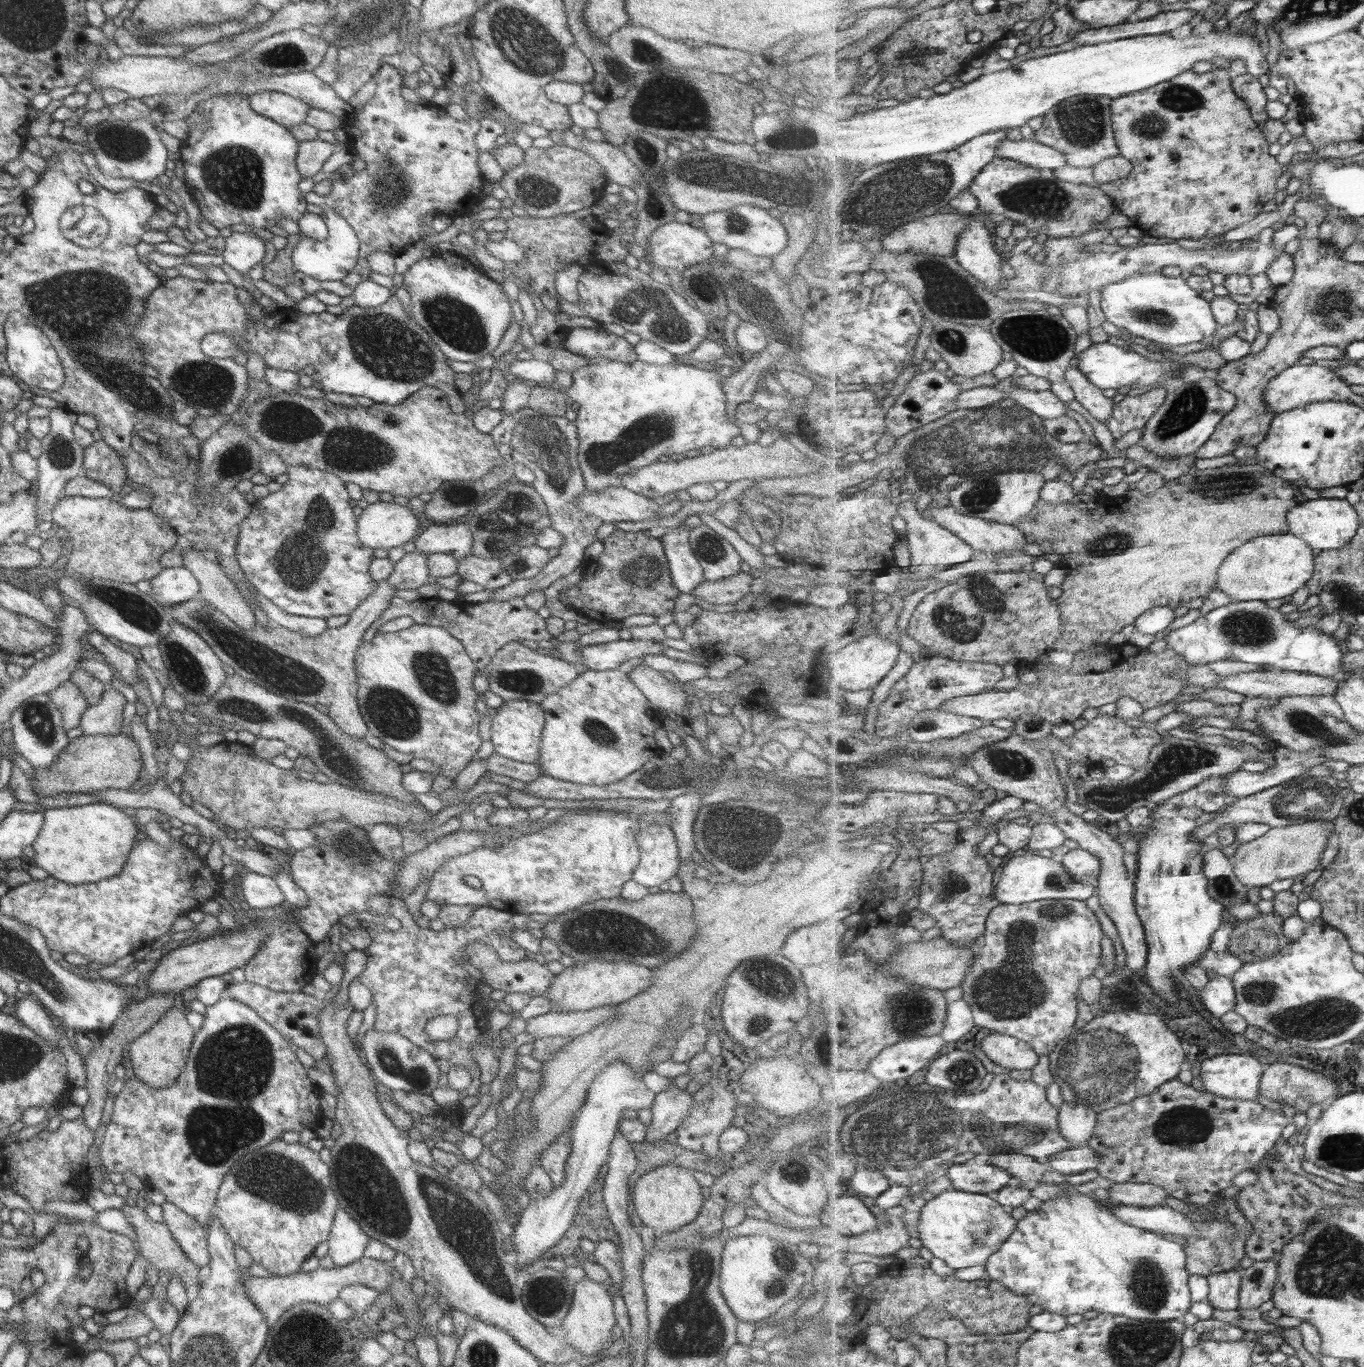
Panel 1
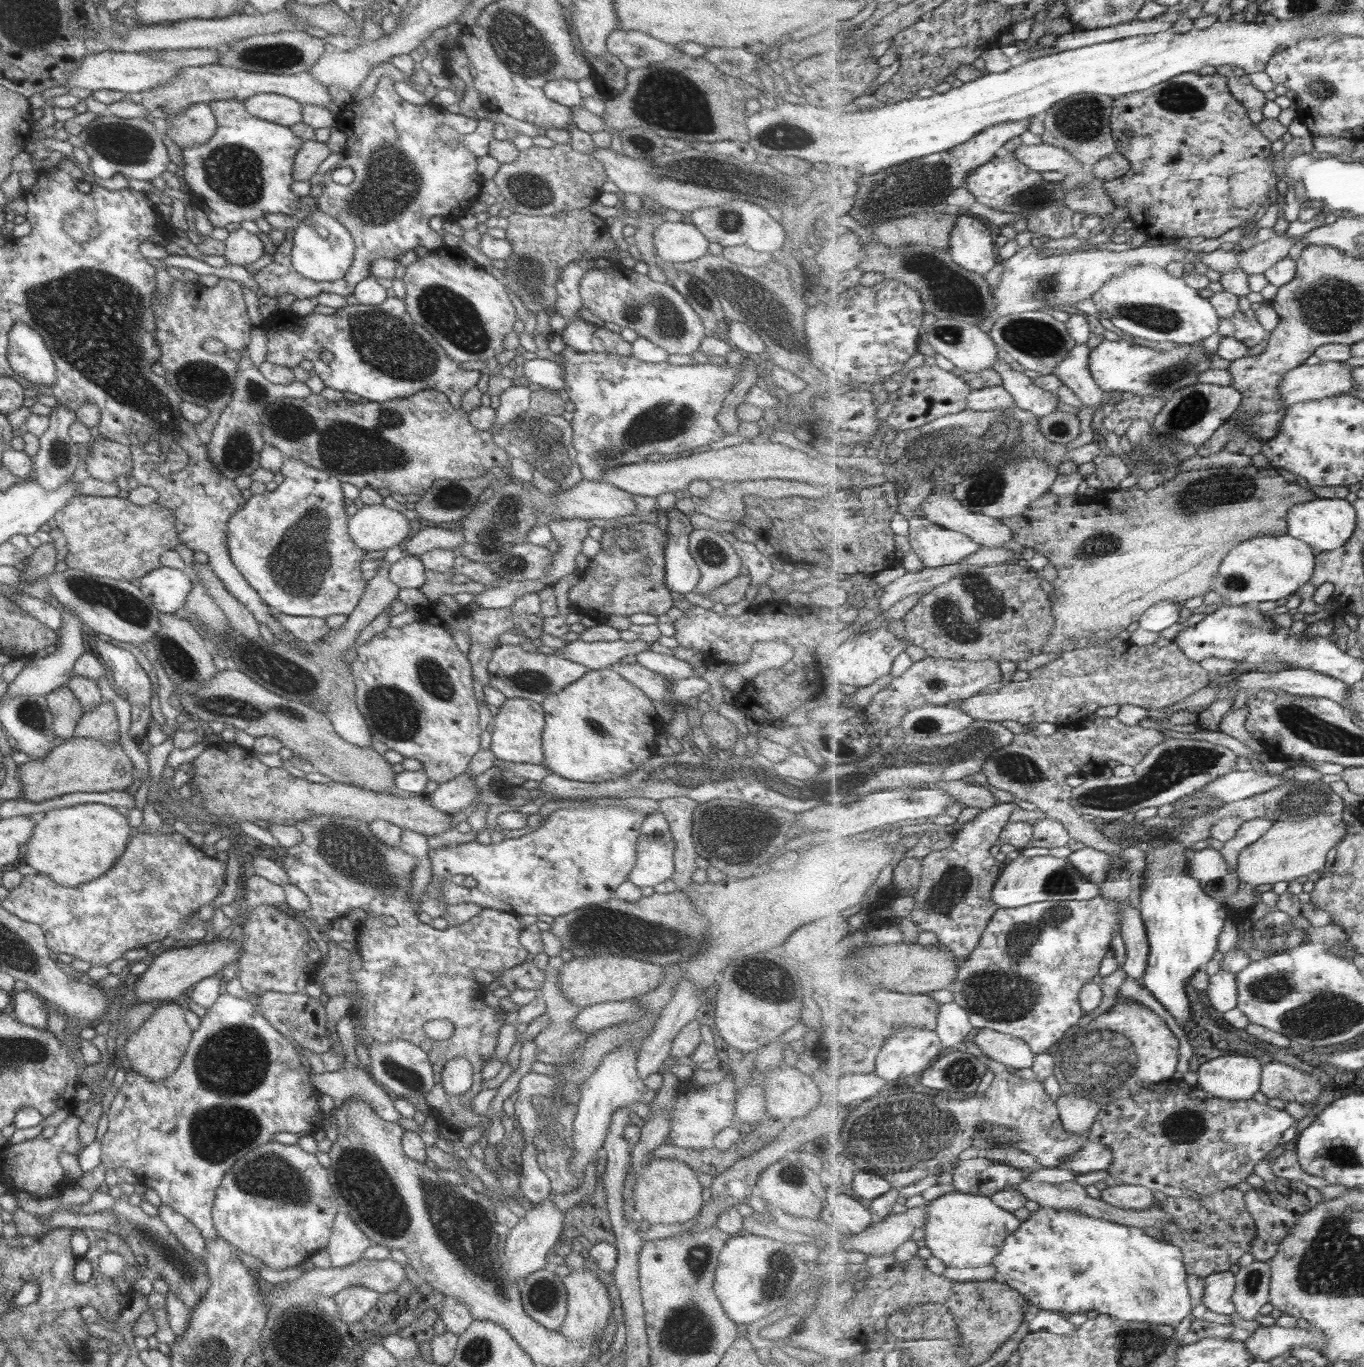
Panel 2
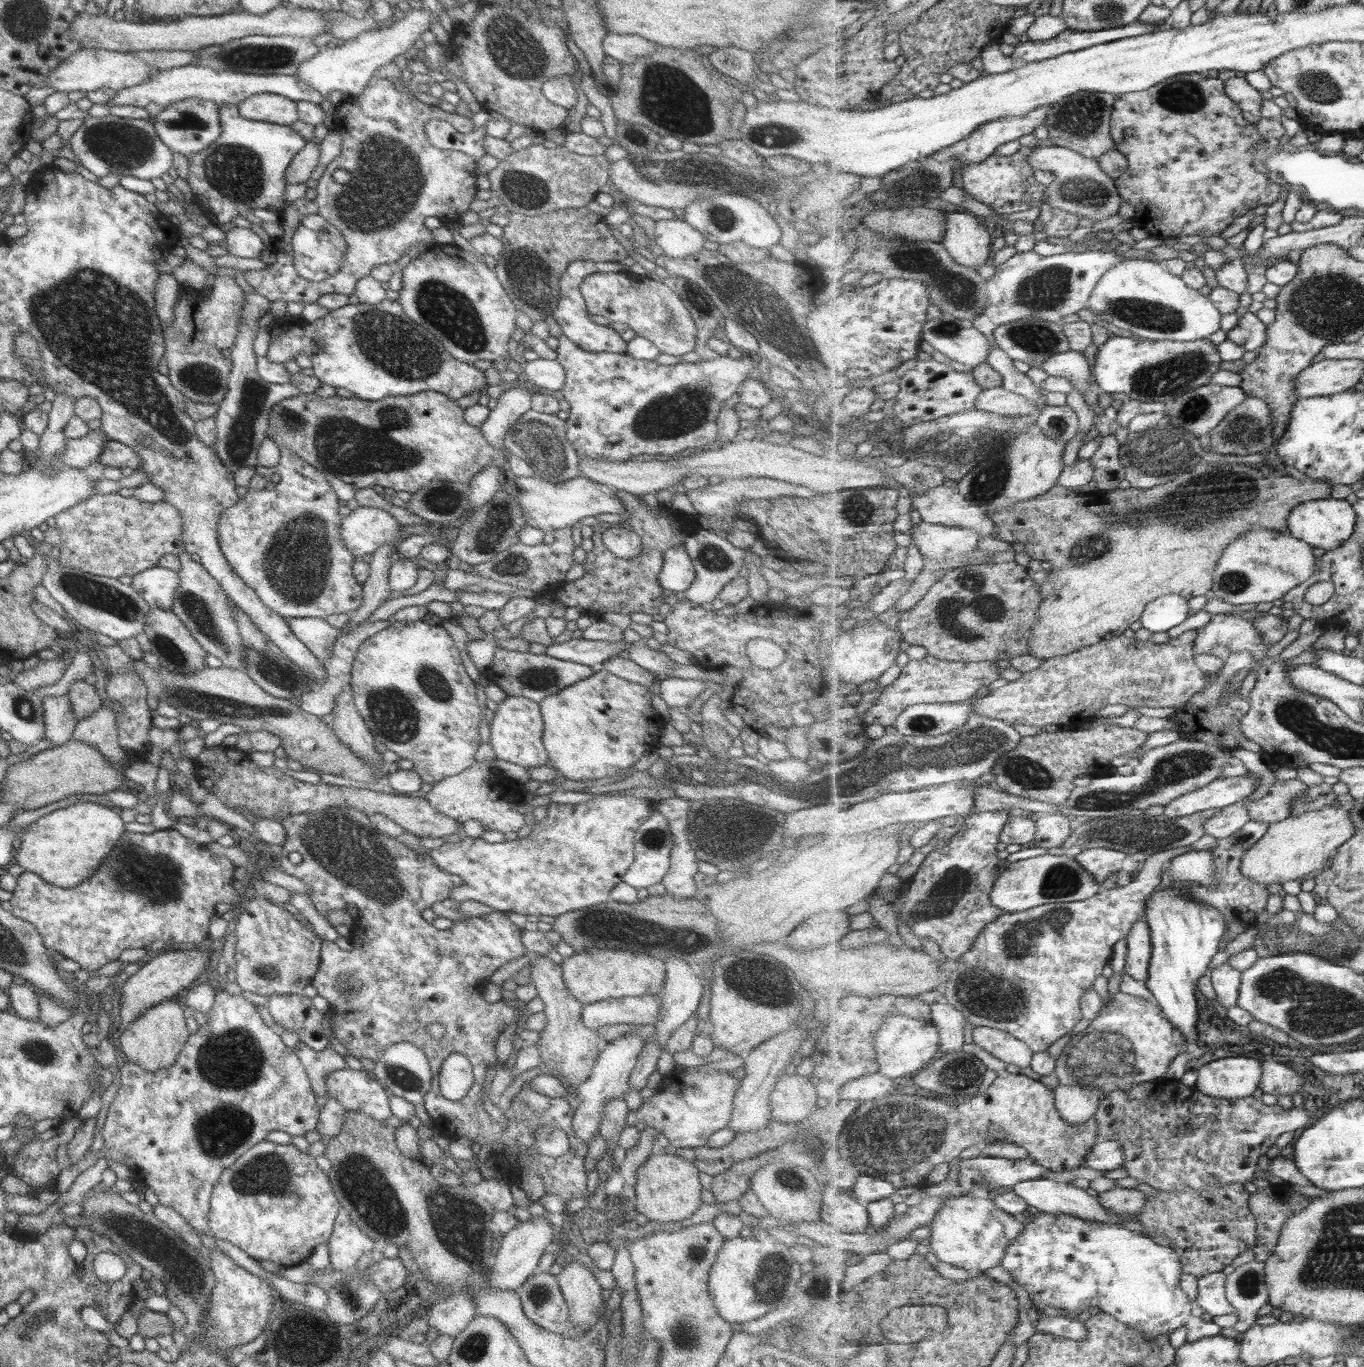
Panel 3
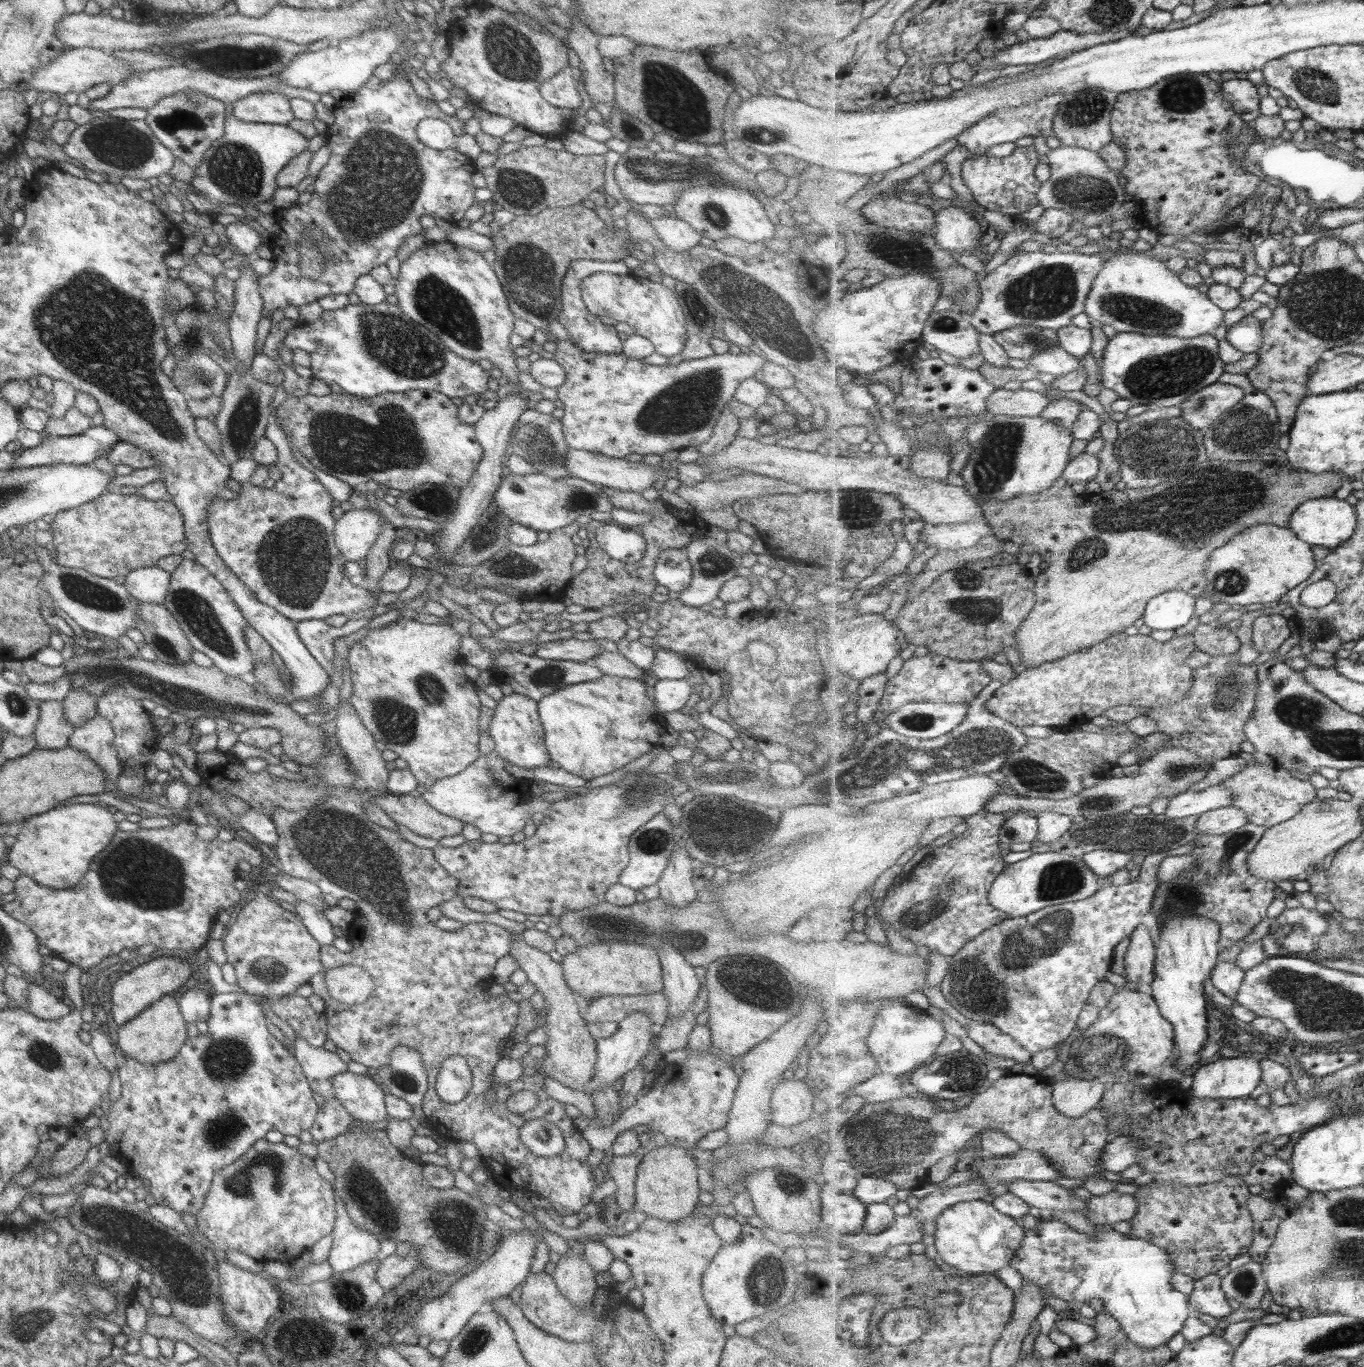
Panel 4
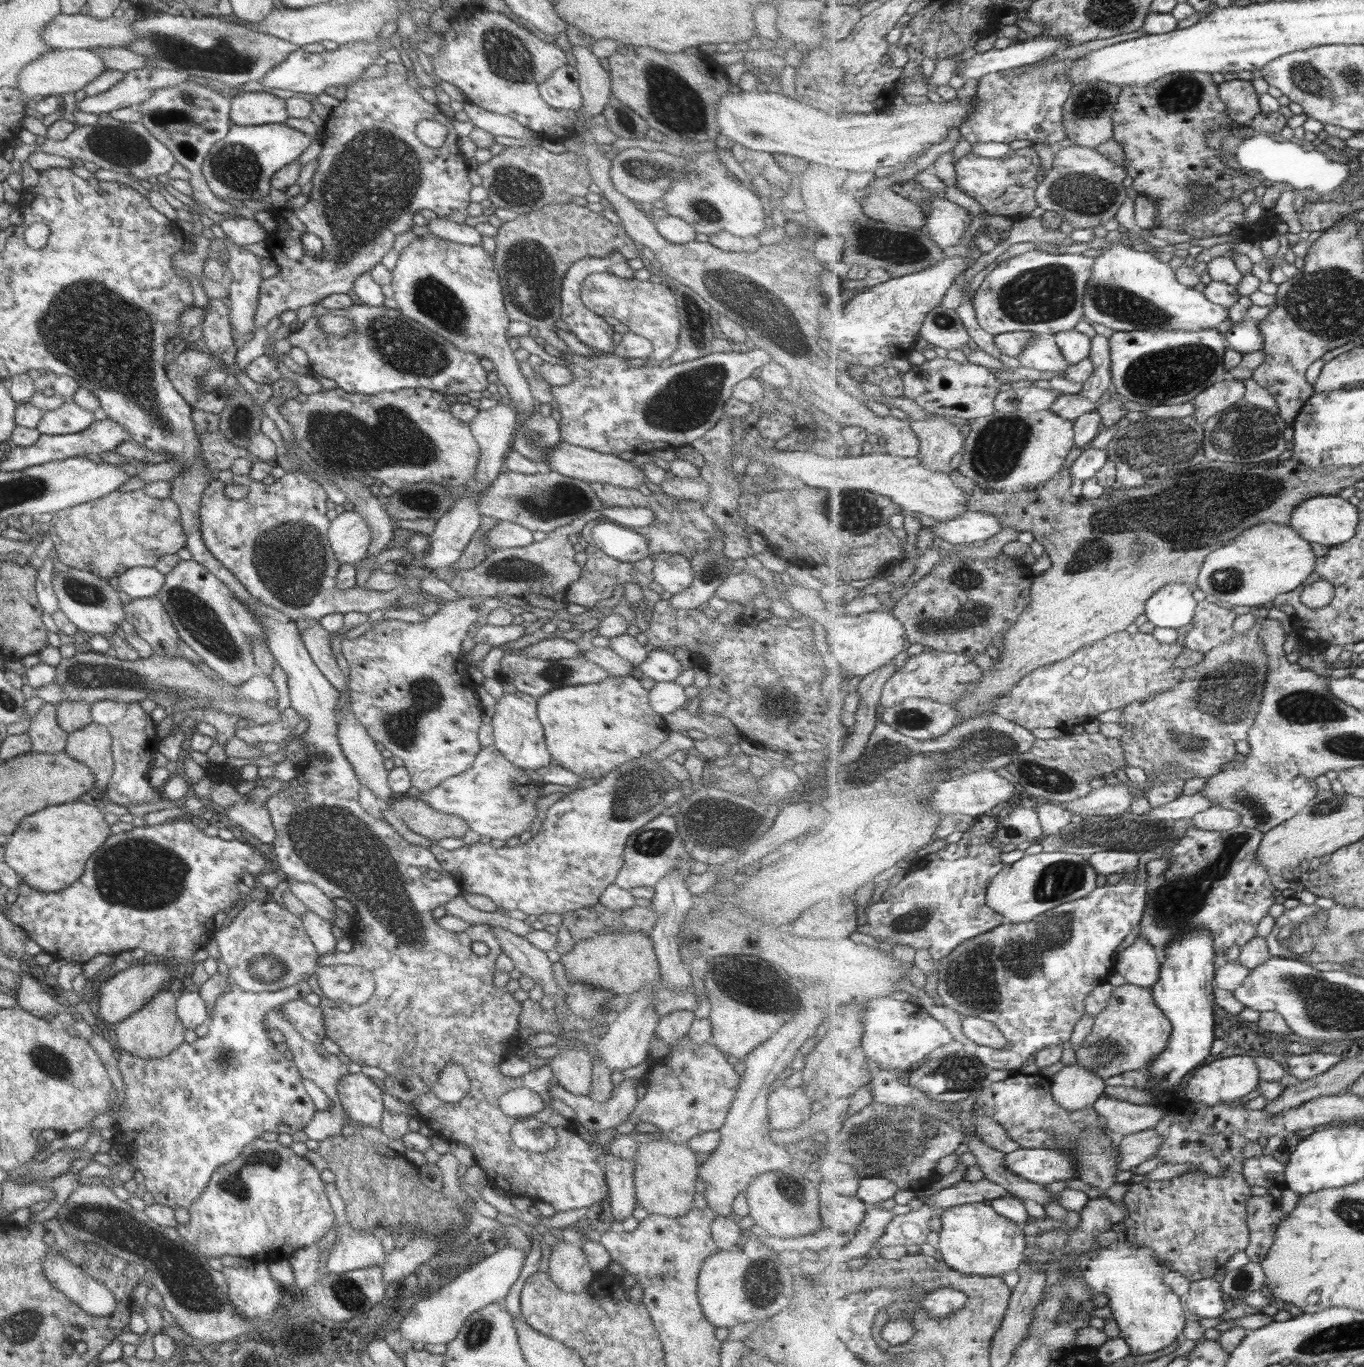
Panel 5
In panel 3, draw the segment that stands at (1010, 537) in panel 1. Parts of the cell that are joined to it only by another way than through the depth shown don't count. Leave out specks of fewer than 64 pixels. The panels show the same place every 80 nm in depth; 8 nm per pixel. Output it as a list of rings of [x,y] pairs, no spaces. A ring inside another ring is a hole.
[[[941,484],[930,487],[919,496],[911,493],[912,507],[923,521],[948,527],[970,528],[983,538],[998,536],[998,526],[987,513],[965,499],[956,487]]]

